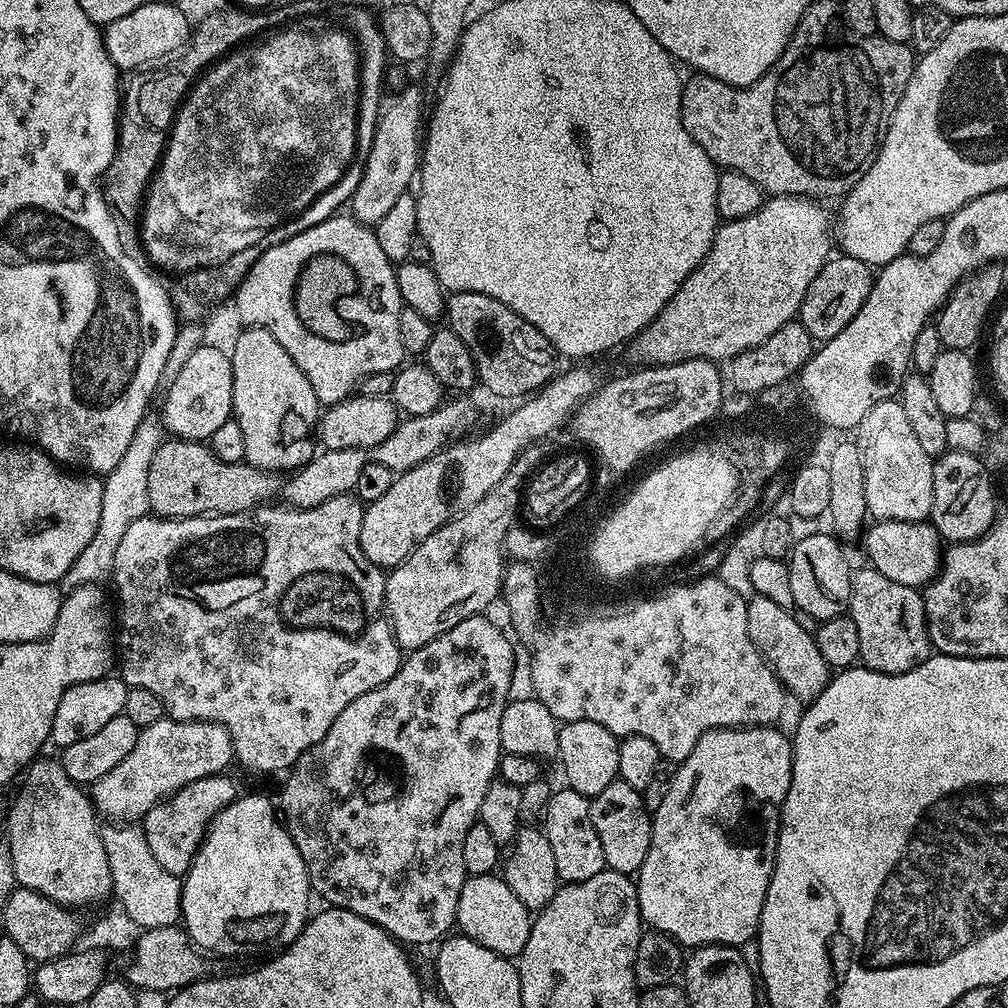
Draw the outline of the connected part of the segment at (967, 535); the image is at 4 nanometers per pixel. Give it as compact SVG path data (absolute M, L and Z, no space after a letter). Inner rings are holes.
M951 450L932 461L934 474L934 502L930 523L940 535L941 541L949 545L965 544L984 536L998 519L996 492L992 489L993 473L983 459L974 452Z

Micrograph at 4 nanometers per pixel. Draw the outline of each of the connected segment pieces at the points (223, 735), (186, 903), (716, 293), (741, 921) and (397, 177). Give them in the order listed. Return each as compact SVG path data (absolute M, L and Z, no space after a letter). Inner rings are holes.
M167 718L154 722L154 726L140 729L138 742L134 742L134 750L110 770L102 778L98 778L90 788L90 799L96 805L101 817L109 816L112 822L136 822L143 818L154 805L161 800L173 796L182 786L190 782L198 782L198 778L219 776L225 771L228 763L233 763L232 739L221 724L213 720L169 720Z
M244 794L237 795L236 799L226 805L212 820L212 824L208 827L208 833L205 834L204 840L200 844L200 849L196 851L192 864L182 877L182 887L184 889L180 899L182 927L197 949L204 951L205 948L206 951L213 952L216 956L260 956L259 958L264 958L287 948L294 942L294 938L298 938L298 934L308 923L310 919L308 903L314 900L312 884L308 880L308 867L294 842L294 838L282 823L277 805L273 801L271 804L264 796L244 796Z
M773 195L754 214L721 223L706 258L682 282L672 301L627 345L626 351L636 363L633 365L659 366L687 360L728 362L797 319L810 282L818 278L818 270L834 252L834 220L820 204L807 196Z
M757 726L755 728L715 728L702 738L690 750L685 760L679 761L677 770L668 780L666 798L662 798L662 806L652 813L652 837L650 850L646 854L646 862L642 862L634 883L638 902L640 903L640 919L651 931L671 936L684 950L701 948L707 944L731 944L744 946L747 940L755 941L760 930L762 918L762 902L766 902L766 890L770 886L770 878L776 861L776 847L780 833L780 811L784 805L786 794L790 790L792 777L792 741L783 736L776 726Z
M404 88L380 113L376 122L374 138L370 142L370 154L363 161L364 173L358 190L350 201L351 215L362 224L375 226L413 187L418 176L422 155L422 133L426 128L424 96L416 88Z

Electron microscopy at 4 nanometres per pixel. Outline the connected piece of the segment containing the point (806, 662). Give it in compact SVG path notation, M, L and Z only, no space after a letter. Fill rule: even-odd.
M753 595L748 600L746 626L756 649L763 652L768 665L776 671L776 677L784 685L787 695L811 702L828 684L830 669L826 658L822 658L822 650L818 650L815 635L807 632L792 614L789 609L778 606L778 602L770 602L770 598Z

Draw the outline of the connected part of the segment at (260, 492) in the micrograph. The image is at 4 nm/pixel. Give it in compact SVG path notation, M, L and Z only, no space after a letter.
M168 438L158 446L149 470L149 509L161 518L183 518L186 516L225 516L250 512L263 505L272 495L279 493L282 480L275 472L255 468L247 462L222 462L212 453L207 443L194 440Z

